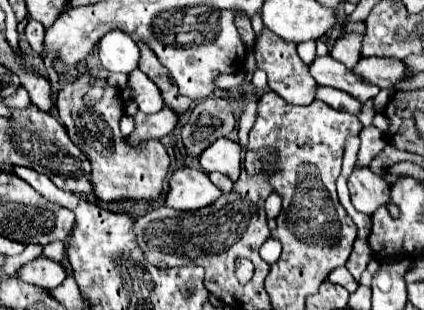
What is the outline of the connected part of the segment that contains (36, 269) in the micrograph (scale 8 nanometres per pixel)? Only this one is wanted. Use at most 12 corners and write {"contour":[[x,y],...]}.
{"contour":[[36,258],[18,270],[28,284],[48,290],[60,286],[66,266]]}

